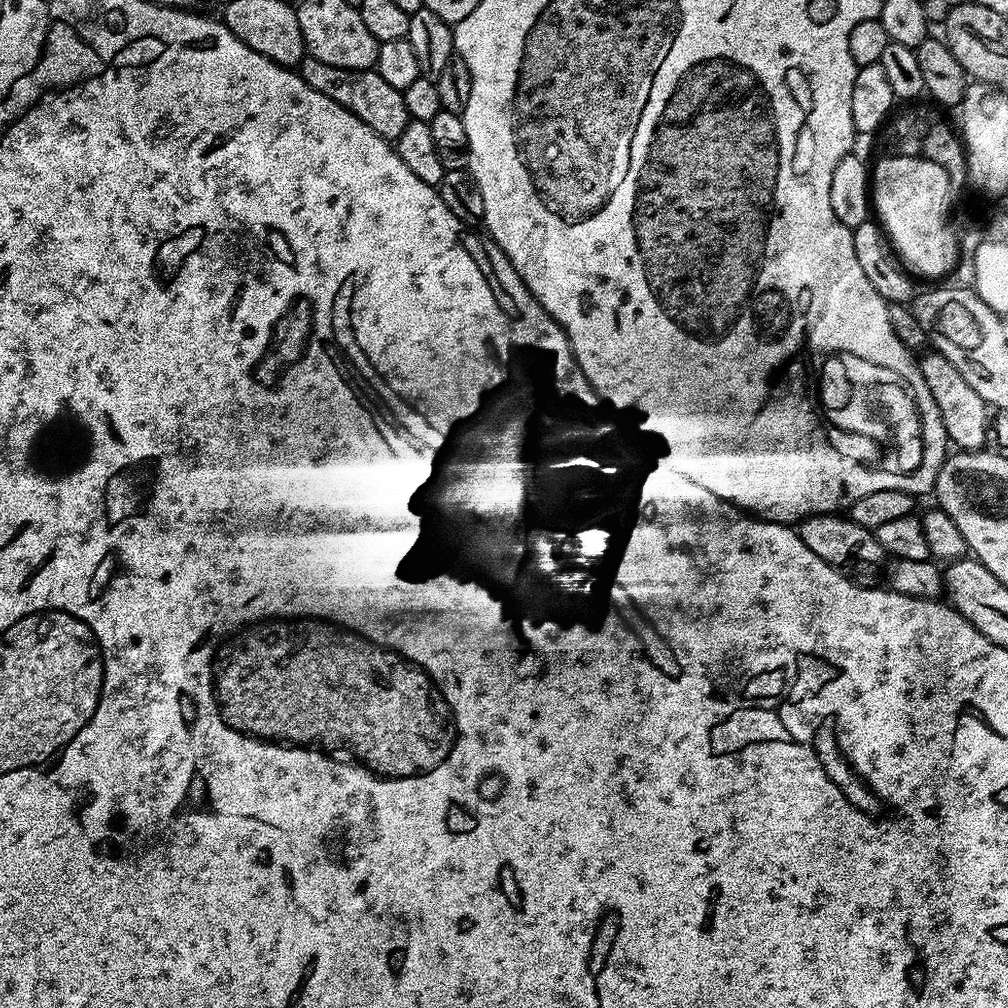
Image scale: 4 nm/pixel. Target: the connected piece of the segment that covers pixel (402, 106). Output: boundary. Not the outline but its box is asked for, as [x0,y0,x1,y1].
[298,55,410,142]

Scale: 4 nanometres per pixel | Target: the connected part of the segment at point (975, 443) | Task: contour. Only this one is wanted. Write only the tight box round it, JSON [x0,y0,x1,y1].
[918,350,989,452]

